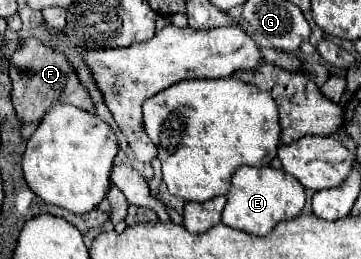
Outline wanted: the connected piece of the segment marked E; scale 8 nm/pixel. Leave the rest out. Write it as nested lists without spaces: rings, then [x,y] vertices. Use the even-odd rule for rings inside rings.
[[[242,166],[232,176],[232,188],[228,192],[228,202],[222,212],[222,222],[234,230],[266,236],[276,224],[296,218],[304,208],[304,186],[284,170],[250,168]]]

